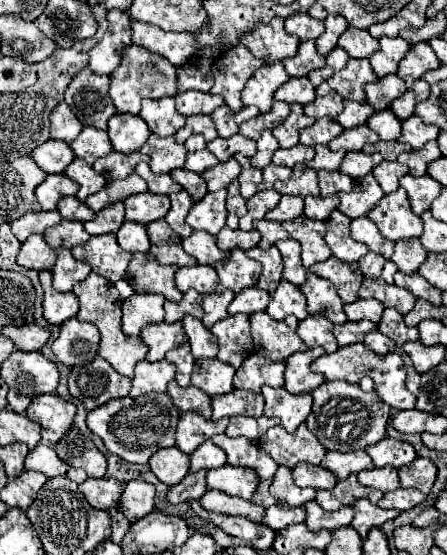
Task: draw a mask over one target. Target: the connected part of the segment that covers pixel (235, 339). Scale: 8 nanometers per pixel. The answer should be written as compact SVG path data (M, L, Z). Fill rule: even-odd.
M246 314L228 316L216 322L210 332L218 338L218 360L240 368L242 360L254 352L252 334L250 334L250 320Z

